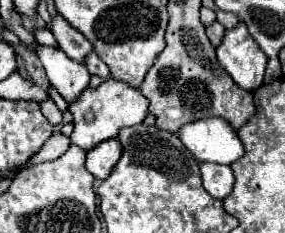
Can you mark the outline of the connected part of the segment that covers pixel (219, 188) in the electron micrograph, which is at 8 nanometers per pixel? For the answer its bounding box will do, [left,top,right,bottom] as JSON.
[201,164,233,200]

